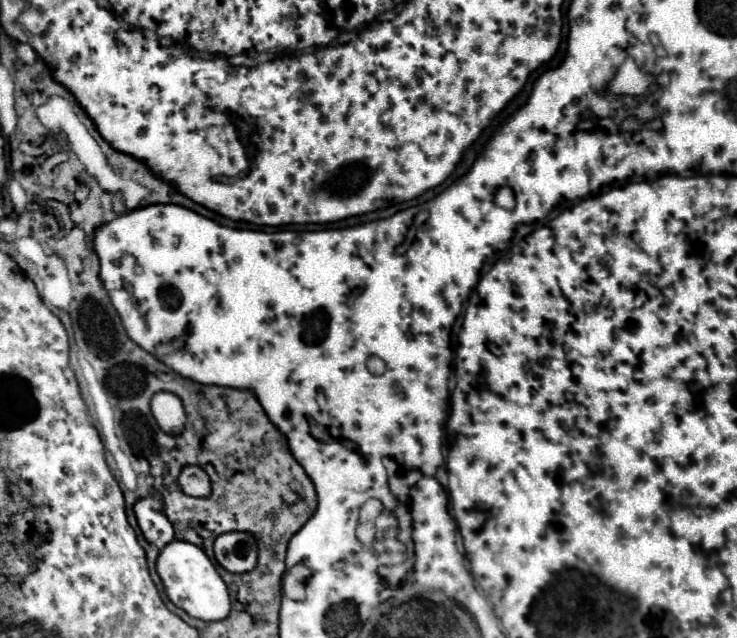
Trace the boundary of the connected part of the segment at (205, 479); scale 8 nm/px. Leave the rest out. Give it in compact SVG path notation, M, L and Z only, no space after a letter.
M196 465L182 469L178 477L178 485L186 495L192 495L192 497L210 497L212 493L210 477L202 467L196 467Z

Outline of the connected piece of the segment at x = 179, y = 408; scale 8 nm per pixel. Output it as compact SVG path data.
M166 391L156 393L152 397L152 415L164 433L178 435L184 431L186 413L178 395Z

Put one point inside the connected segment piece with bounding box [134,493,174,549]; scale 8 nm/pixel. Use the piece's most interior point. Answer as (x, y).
(156, 528)

